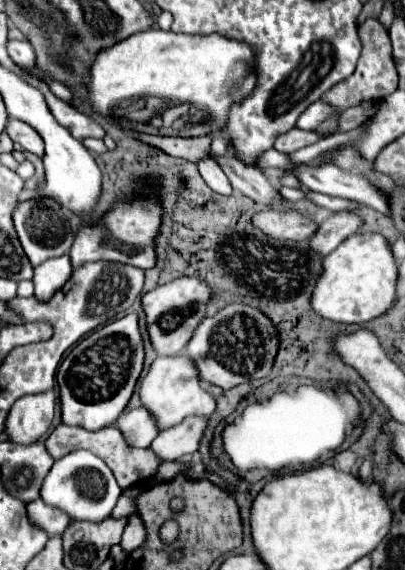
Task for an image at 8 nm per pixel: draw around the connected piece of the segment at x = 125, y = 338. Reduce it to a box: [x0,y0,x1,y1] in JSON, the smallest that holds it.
[57,313,145,431]

